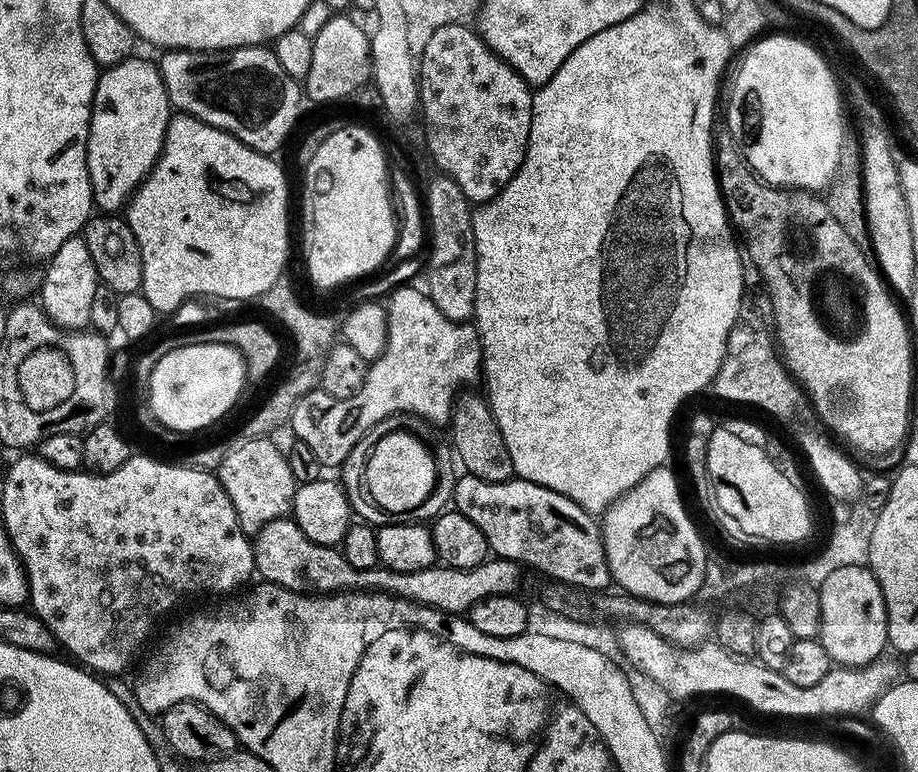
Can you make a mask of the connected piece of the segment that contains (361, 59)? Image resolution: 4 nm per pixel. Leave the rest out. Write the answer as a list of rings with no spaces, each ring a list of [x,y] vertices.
[[[334,14],[312,39],[310,69],[302,81],[305,97],[314,102],[347,99],[371,73],[371,39],[346,14]]]

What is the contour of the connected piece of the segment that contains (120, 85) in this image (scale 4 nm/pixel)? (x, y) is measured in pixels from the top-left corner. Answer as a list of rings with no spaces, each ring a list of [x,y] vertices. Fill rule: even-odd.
[[[133,54],[128,59],[103,69],[97,75],[92,99],[92,117],[88,127],[86,162],[92,187],[92,203],[101,213],[119,213],[131,200],[136,187],[148,177],[148,171],[156,165],[164,145],[169,119],[168,91],[164,79],[160,76],[160,69],[153,61],[151,64],[150,61],[143,60],[140,54]]]

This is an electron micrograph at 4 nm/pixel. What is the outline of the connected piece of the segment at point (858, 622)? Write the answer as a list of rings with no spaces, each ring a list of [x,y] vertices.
[[[842,566],[836,569],[818,586],[822,618],[820,635],[826,654],[830,654],[833,665],[845,668],[861,668],[872,660],[885,655],[888,643],[888,615],[882,590],[867,566]]]

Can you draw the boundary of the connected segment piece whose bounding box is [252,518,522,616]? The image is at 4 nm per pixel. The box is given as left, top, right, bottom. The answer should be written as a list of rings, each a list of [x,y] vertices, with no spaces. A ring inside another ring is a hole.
[[[281,518],[266,522],[259,532],[255,533],[252,553],[256,559],[256,572],[261,581],[276,584],[279,588],[288,588],[292,592],[303,592],[305,594],[331,594],[343,592],[345,590],[375,590],[377,592],[387,592],[389,596],[400,596],[404,600],[409,600],[415,604],[421,604],[434,610],[449,612],[451,616],[467,614],[471,608],[480,600],[485,600],[491,596],[511,596],[518,592],[520,586],[521,565],[512,560],[501,560],[499,558],[489,558],[473,568],[450,568],[446,564],[439,562],[431,564],[422,570],[410,570],[409,572],[396,572],[393,568],[377,566],[358,570],[346,562],[344,553],[335,547],[327,548],[321,544],[310,542],[306,534],[290,518]]]

